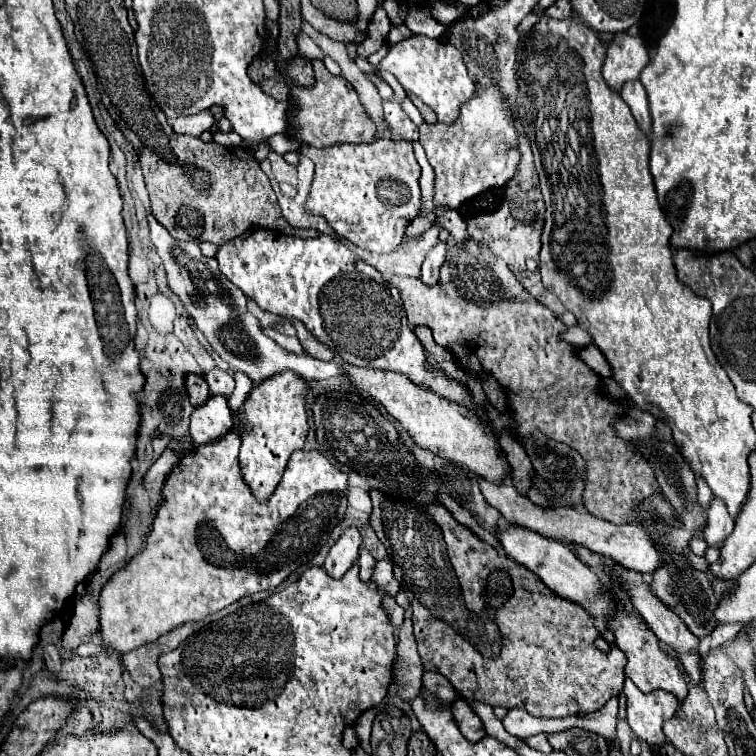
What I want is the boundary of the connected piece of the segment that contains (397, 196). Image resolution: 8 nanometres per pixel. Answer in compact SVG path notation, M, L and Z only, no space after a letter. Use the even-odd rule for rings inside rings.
M378 139L374 143L338 143L334 147L318 149L310 145L302 145L300 149L306 153L314 165L314 181L304 203L306 211L312 215L322 215L326 223L350 243L372 251L372 253L392 253L404 239L406 225L418 215L420 211L420 165L414 157L412 143L408 141L392 141L392 139Z

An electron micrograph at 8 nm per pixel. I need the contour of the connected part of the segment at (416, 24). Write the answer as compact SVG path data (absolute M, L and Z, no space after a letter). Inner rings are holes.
M428 9L410 11L406 17L406 27L416 35L426 35L426 37L434 37L434 39L440 39L442 31L444 31L444 27L430 15Z

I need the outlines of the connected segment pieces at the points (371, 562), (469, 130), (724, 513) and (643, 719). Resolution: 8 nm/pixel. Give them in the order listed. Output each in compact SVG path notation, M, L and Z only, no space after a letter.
M364 547L360 549L358 563L360 563L360 575L362 575L362 581L370 581L372 571L374 571L374 565L376 565L376 559L370 555L368 549L364 549Z
M474 81L474 85L476 91L472 99L460 105L460 115L452 125L438 121L432 125L422 123L418 127L420 143L436 173L434 205L456 209L460 203L476 197L482 191L502 187L518 171L518 131L504 93L498 85L480 85L478 81Z
M714 497L710 501L710 507L706 509L706 515L708 515L708 527L704 531L704 539L708 541L708 545L722 547L724 539L734 529L734 519L730 517L730 513L726 509L726 503L722 499Z
M630 679L624 681L624 695L628 707L628 725L632 731L652 747L660 747L666 737L662 729L664 721L672 718L679 701L671 693L640 693Z

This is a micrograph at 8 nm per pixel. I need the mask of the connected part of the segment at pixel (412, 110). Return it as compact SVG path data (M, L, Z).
M404 97L402 99L402 109L404 109L404 113L408 115L408 117L412 117L412 121L416 123L416 125L420 125L424 119L422 119L422 115L420 115L420 111L414 107L414 103L408 99L408 97Z

